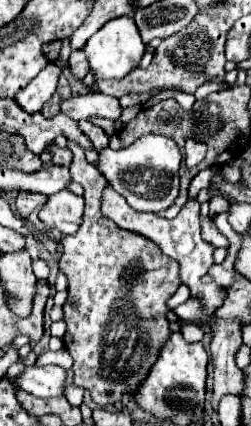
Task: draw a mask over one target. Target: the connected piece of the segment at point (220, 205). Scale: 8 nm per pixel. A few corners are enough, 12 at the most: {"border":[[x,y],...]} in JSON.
{"border":[[211,185],[210,213],[228,211],[230,203],[220,195],[220,189]]}

